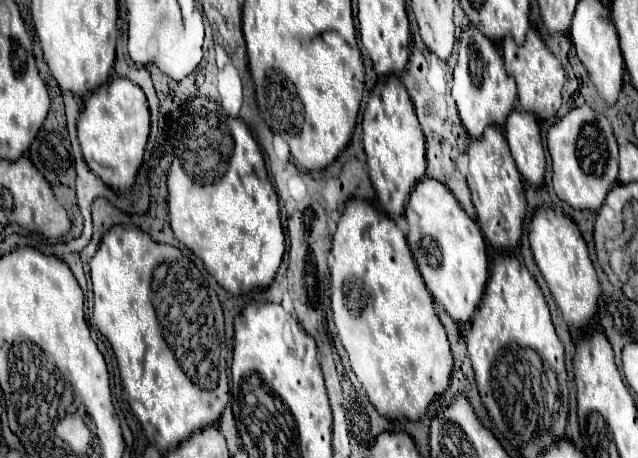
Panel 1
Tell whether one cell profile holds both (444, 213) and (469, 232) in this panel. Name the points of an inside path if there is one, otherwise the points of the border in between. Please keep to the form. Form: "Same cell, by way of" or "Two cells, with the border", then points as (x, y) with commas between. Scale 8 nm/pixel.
Same cell, by way of (457, 222)

